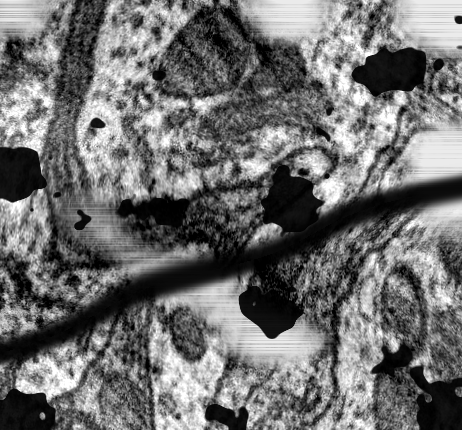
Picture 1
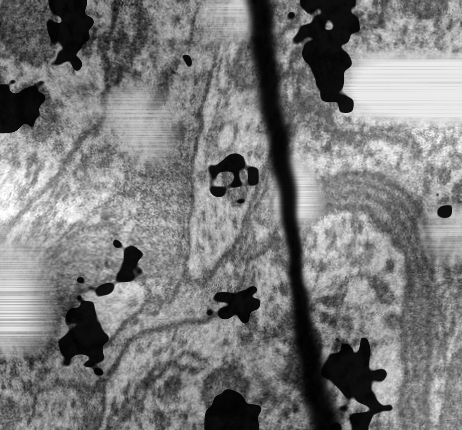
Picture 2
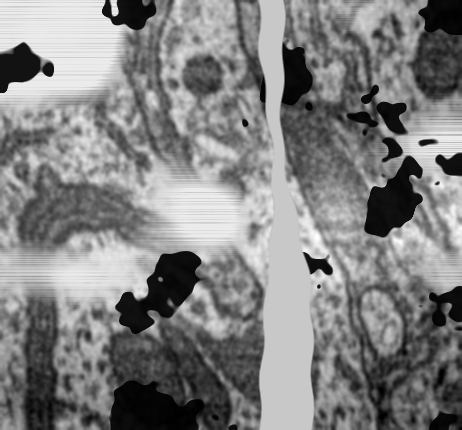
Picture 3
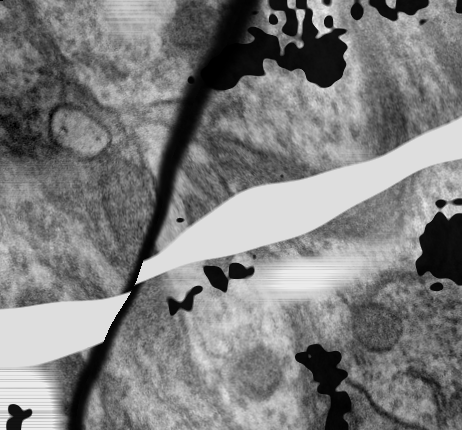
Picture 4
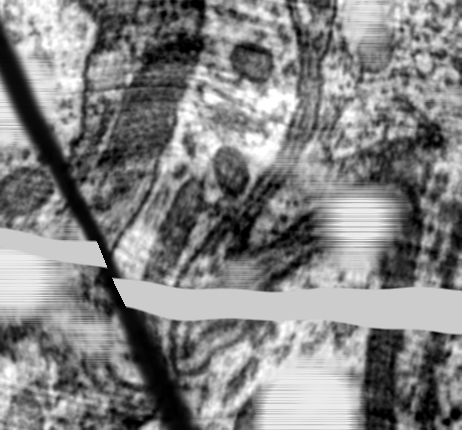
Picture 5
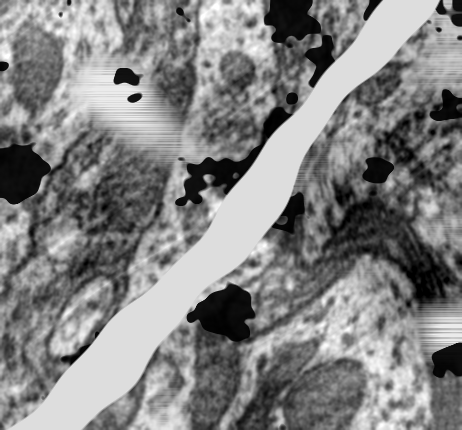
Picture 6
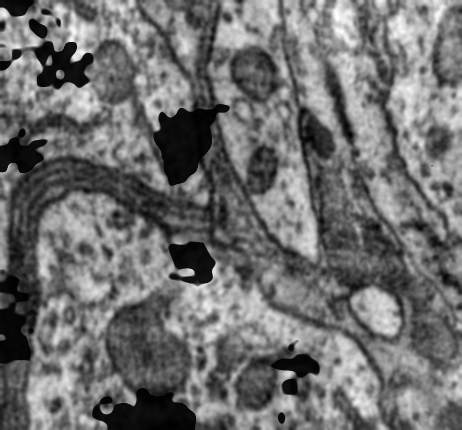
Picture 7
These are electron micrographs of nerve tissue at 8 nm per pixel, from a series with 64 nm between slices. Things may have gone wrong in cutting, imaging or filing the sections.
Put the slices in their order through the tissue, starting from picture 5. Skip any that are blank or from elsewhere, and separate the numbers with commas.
5, 6, 3, 1, 4, 2, 7

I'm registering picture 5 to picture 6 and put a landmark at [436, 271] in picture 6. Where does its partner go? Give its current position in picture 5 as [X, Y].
[428, 232]

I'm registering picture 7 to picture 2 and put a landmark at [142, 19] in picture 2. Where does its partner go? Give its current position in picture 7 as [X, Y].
[357, 36]

